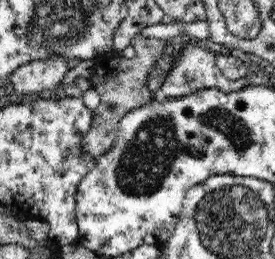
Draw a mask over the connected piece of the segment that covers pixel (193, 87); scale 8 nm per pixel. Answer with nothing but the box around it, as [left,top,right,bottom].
[159,43,255,98]

